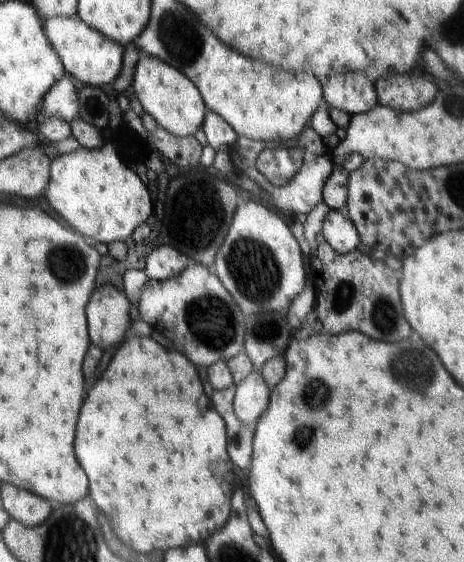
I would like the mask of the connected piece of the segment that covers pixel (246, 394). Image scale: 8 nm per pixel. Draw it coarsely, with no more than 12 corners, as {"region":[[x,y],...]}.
{"region":[[262,371],[235,385],[235,416],[252,429],[268,407]]}

